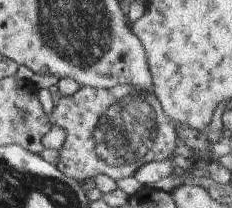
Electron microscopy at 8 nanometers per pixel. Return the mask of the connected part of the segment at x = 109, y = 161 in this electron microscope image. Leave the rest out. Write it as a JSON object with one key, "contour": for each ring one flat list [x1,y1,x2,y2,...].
{"contour":[[115,85,111,89,81,86,72,95,61,95,48,117,53,125,63,129,65,133,63,145,57,151,58,162,55,164,55,169,64,176,75,179,81,185,86,179,95,179,98,175,105,175,114,180,127,178,134,175,141,165,151,161,163,161,163,159,171,159,173,174,187,173,187,170,183,170,172,161,177,135,153,93,143,93,131,89,129,85]]}

